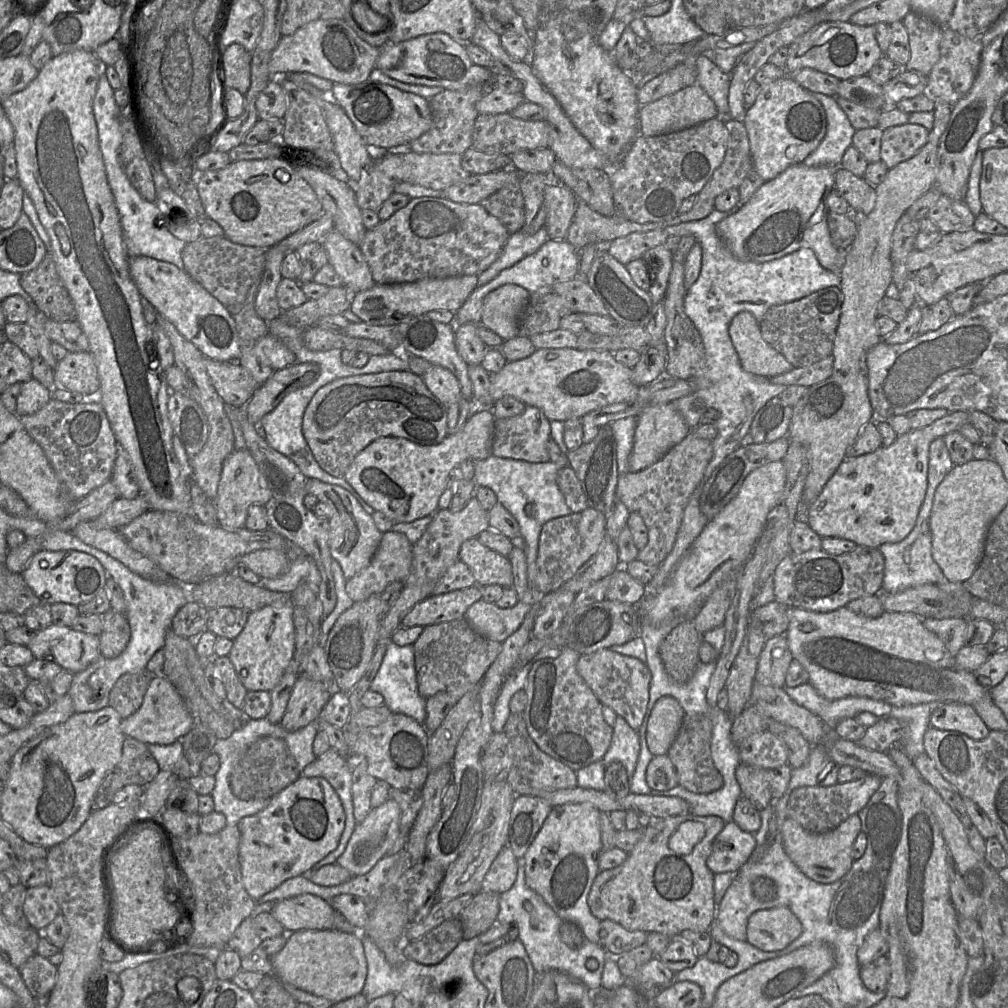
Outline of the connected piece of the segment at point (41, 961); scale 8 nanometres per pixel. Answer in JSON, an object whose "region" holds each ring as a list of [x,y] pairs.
{"region":[[[36,953],[19,970],[31,995],[35,999],[46,999],[56,983],[58,967]]]}

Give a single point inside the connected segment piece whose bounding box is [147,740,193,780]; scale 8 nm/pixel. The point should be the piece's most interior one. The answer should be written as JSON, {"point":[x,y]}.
{"point":[171,757]}

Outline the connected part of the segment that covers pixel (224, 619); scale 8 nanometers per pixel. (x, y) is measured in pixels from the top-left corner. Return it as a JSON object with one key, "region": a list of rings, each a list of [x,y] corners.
{"region":[[[233,607],[208,609],[205,629],[217,637],[234,640],[243,630],[249,612]]]}

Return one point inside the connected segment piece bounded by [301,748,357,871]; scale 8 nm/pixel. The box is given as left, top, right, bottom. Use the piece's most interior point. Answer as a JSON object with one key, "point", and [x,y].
{"point":[336,769]}

